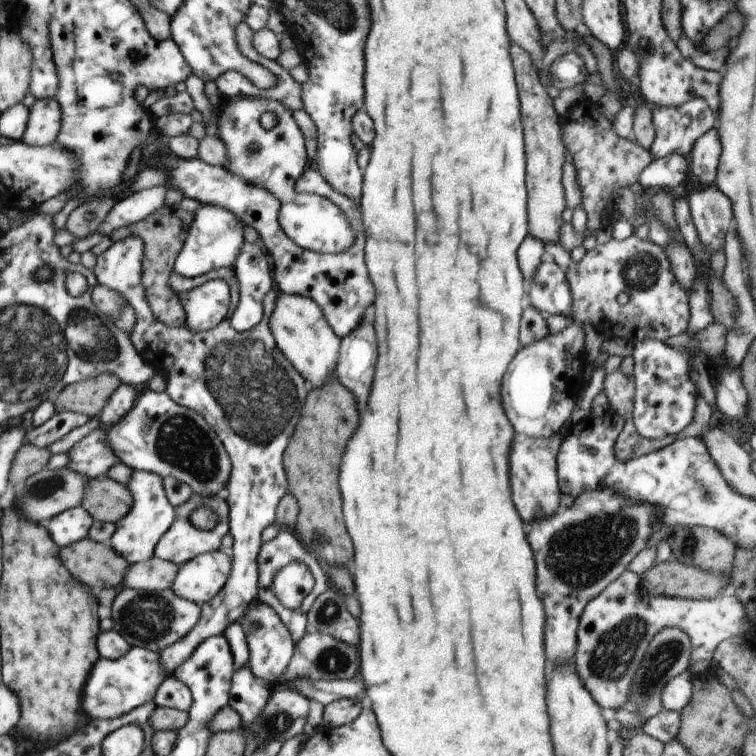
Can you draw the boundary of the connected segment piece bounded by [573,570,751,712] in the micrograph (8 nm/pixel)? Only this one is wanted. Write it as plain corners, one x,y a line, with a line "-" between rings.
625,570
615,578
609,586
605,586
599,596
595,596
591,602
587,602
577,628
577,650
573,656
573,668
583,680
587,692
595,698
595,702
601,708
619,712
621,708
629,708
629,694
633,686
633,678
637,668
643,662
643,656
647,652
649,642
653,636
663,628
679,628
683,630
691,640
691,664
697,660
711,660
713,652
719,642
729,640
733,636
743,634
751,626
747,618
747,610
743,610
743,604
737,602
737,598
729,594
721,594
713,600
681,600
681,598
649,598
641,594
641,576

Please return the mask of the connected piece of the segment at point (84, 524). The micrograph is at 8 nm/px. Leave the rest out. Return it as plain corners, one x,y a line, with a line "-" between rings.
81,506
77,508
71,508
71,510
65,510
57,516
53,516
45,528
47,528
47,534
49,538
59,546
59,548
65,548
65,546
71,546
79,540
83,540
89,532
93,524
93,518
87,514
87,510
83,510

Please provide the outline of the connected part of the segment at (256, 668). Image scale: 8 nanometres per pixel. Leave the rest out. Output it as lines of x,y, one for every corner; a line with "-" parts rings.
259,604
255,610
245,612
239,620
237,620
247,636
247,646
249,646
249,670
263,682
271,682
271,684
279,684
281,676
285,674
293,650
295,650
295,642
289,634
289,630
283,626
283,622
279,620
279,616
271,610
271,606

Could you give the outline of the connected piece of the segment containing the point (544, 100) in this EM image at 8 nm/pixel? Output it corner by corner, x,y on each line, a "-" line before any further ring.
511,44
509,54
515,70
515,84
519,86
519,102
523,116
523,134
525,134
525,188
527,188
527,232
537,242
559,244
559,228
565,222
563,210
567,208
565,190
561,184
565,144
561,140
561,118
553,110
553,98
549,98
547,88
541,86
539,74
533,64
523,58
523,66
519,66
519,52
525,54
523,48

